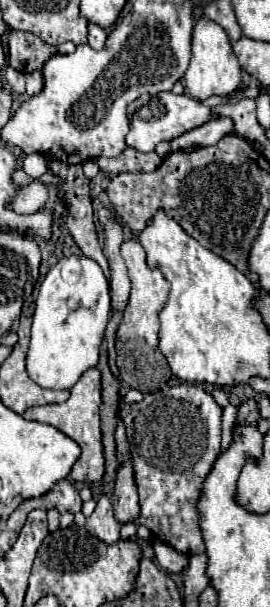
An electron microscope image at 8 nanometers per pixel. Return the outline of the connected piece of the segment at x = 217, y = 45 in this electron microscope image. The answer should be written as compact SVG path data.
M200 17L194 25L192 59L190 59L190 65L184 75L188 93L198 101L204 101L212 95L230 95L240 87L240 75L242 75L242 69L238 65L238 59L232 51L232 45L230 45L224 29L220 25L216 25L214 21Z

